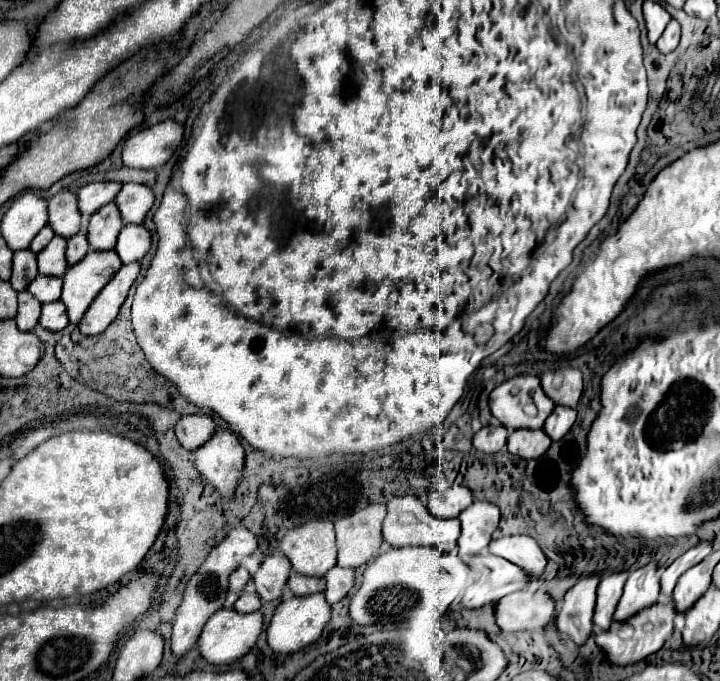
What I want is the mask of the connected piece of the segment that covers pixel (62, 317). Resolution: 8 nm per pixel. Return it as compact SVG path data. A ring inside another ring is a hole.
M61 300L43 304L43 312L41 312L39 324L41 324L45 330L49 330L49 332L59 332L59 330L63 330L63 328L69 324L67 314L65 314L65 304L63 304Z

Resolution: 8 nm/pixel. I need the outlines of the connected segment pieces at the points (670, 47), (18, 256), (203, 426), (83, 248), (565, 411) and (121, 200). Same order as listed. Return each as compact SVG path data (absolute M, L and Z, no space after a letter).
M671 20L669 26L665 28L663 38L659 38L657 48L661 50L661 54L669 54L679 46L679 40L681 40L681 26L677 20Z
M19 250L13 254L13 276L11 284L17 292L23 292L37 276L37 258L31 250Z
M183 416L175 426L175 434L185 450L197 450L215 434L215 422L209 416Z
M79 232L67 240L67 264L69 266L73 266L81 258L85 258L87 252L89 252L89 242L85 238L85 232Z
M555 406L553 412L549 414L549 418L545 420L543 430L547 432L547 436L549 436L551 440L559 440L559 438L563 438L563 436L569 432L569 428L571 428L573 422L575 422L575 418L577 418L577 412L575 412L573 408Z
M123 184L121 192L115 196L115 204L121 210L123 222L143 224L145 214L153 206L153 192L143 184Z

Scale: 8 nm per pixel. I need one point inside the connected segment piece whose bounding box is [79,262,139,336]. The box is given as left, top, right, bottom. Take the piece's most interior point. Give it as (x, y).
(102, 312)

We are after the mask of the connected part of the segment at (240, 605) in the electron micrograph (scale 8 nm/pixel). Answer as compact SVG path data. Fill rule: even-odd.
M243 592L241 596L239 596L239 600L235 602L235 610L237 612L257 612L261 608L261 600L259 600L259 596L257 594L247 594L247 592Z

